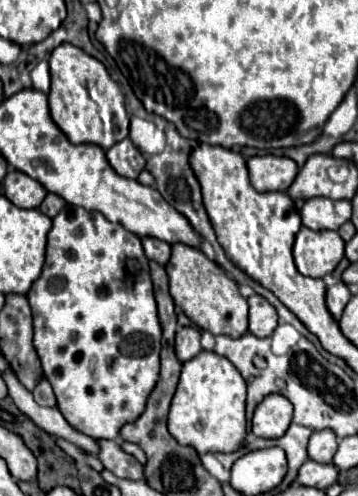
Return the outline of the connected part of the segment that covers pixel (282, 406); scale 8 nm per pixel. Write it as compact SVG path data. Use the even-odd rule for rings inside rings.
M273 393L265 397L261 405L257 405L251 431L257 437L277 439L287 431L287 427L291 425L291 419L293 419L293 405L289 405L289 401L281 397L281 393Z

